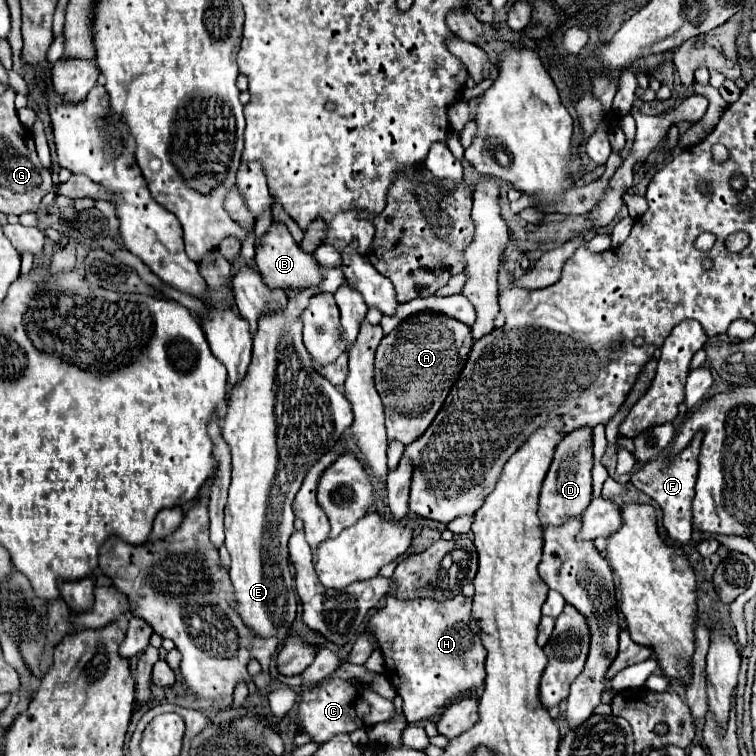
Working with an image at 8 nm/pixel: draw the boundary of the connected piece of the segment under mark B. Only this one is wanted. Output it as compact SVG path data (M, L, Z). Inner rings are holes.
M273 223L261 243L255 249L255 263L259 267L259 273L263 281L271 289L289 289L289 291L303 291L303 289L319 289L323 275L319 263L313 259L313 255L307 255L299 249L299 245L293 241L291 233L285 225Z

